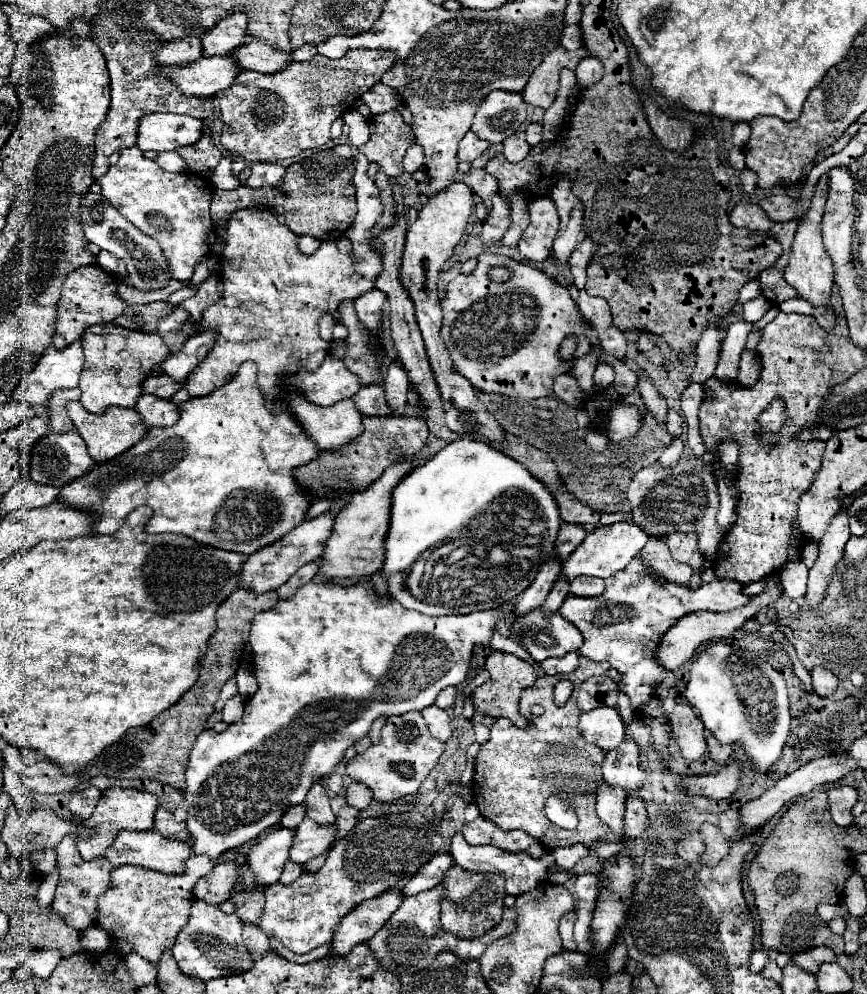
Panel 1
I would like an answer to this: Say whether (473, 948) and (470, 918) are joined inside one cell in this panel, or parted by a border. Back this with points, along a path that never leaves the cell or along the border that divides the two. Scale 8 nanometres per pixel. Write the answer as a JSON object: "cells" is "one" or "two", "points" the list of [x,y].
{"cells":"two","points":[[444,927],[446,931],[459,935],[464,939],[473,939],[474,937],[484,935],[486,931],[489,931],[494,925],[499,923]]}

